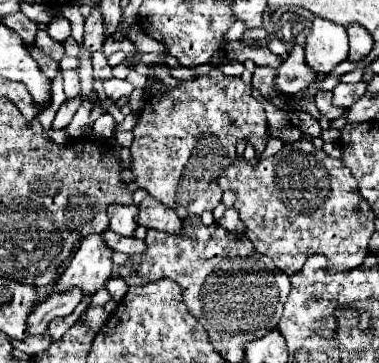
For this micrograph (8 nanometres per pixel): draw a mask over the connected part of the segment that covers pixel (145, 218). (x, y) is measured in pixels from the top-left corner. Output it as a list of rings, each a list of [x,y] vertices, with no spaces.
[[[149,196],[139,204],[137,224],[145,226],[145,228],[169,232],[169,234],[181,234],[183,232],[181,218],[173,210],[169,210],[169,206],[161,204],[161,202],[157,202],[155,198],[149,198]]]

